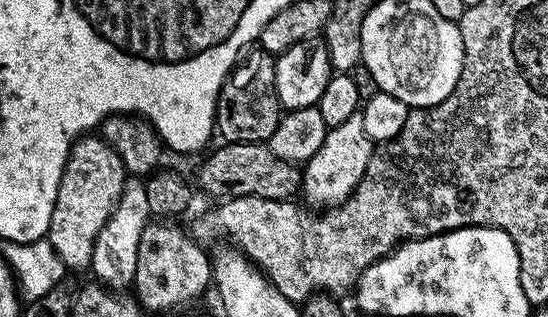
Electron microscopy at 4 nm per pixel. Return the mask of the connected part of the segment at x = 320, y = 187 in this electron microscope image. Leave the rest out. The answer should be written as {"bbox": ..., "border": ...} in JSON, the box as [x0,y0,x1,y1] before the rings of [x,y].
{"bbox":[303,114,375,209],"border":[[[360,114],[343,121],[343,125],[329,128],[325,134],[323,145],[319,145],[319,153],[311,157],[303,167],[303,195],[306,195],[317,209],[340,207],[348,199],[349,194],[357,188],[375,150],[373,140],[367,137],[363,129]]]}

